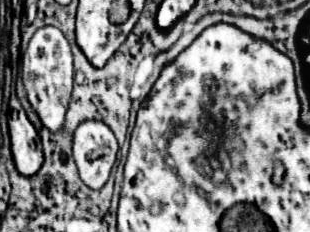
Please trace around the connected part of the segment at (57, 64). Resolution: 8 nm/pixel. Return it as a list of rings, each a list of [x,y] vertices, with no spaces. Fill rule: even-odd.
[[[41,27],[29,41],[29,47],[23,55],[23,85],[29,97],[31,107],[35,109],[35,113],[39,115],[39,119],[43,121],[43,125],[51,131],[61,129],[63,127],[63,119],[65,119],[65,85],[69,85],[69,95],[67,95],[67,103],[71,99],[71,87],[73,87],[73,55],[71,55],[71,47],[69,41],[65,39],[65,35],[57,29],[57,27]],[[53,95],[53,103],[49,101]],[[47,97],[47,101],[45,101]]]

